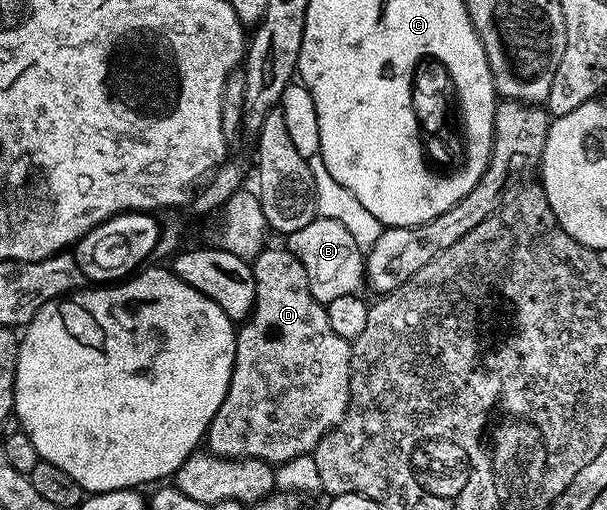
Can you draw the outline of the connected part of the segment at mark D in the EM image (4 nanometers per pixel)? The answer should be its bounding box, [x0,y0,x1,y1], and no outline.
[207,246,353,465]

